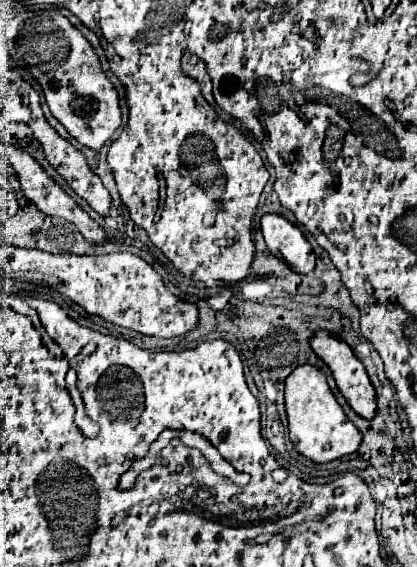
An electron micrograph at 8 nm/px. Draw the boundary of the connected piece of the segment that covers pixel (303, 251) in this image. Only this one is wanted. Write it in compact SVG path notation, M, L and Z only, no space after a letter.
M265 214L261 218L261 230L273 256L285 260L299 274L313 272L317 256L295 224L281 214Z

